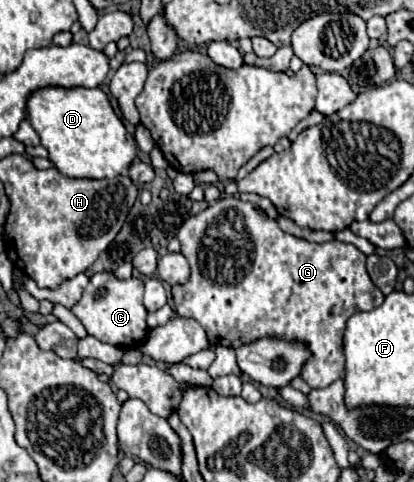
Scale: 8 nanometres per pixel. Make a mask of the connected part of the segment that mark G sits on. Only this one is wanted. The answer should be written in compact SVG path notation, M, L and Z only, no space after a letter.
M232 196L230 198L220 198L218 202L214 202L212 206L208 206L200 214L190 216L182 224L182 228L178 230L178 240L180 240L180 246L182 246L182 254L186 256L186 260L188 260L188 264L192 268L192 276L190 276L190 280L186 284L180 284L180 286L172 288L176 314L196 320L206 330L208 340L214 346L220 344L220 346L228 346L228 348L240 348L242 344L250 344L250 342L254 342L258 338L264 338L264 336L284 336L284 338L294 338L294 340L300 340L300 342L308 344L308 348L312 352L312 358L302 368L300 376L312 388L326 388L334 380L344 376L344 346L342 346L342 338L344 338L344 328L346 328L346 322L350 320L350 316L356 314L356 312L372 312L374 308L378 308L384 302L384 294L372 284L372 280L370 280L370 276L366 272L366 256L354 244L346 244L346 242L340 242L340 240L332 240L332 242L326 242L326 244L314 244L314 242L290 236L290 234L282 232L278 222L268 218L264 210L260 210L258 206L254 206L250 202L242 202L240 198L232 198Z

